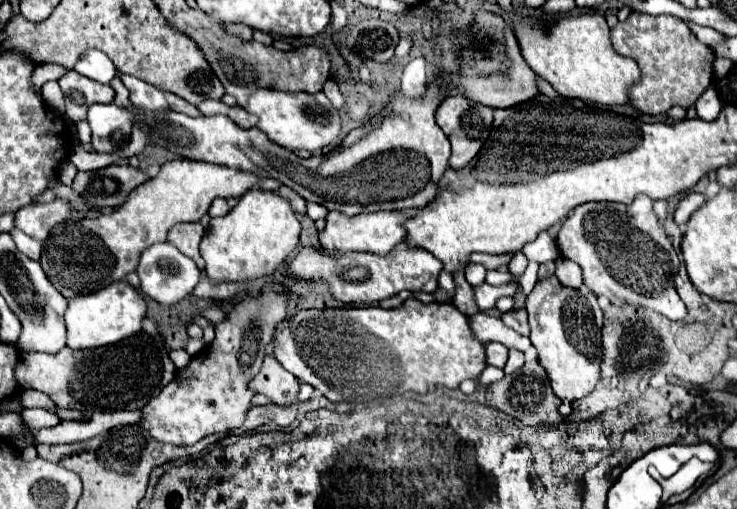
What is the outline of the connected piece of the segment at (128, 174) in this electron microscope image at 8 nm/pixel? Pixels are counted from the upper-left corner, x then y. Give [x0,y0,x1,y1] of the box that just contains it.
[72,165,150,207]

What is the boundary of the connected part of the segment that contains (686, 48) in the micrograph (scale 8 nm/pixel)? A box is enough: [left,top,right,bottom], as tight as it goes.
[610,13,714,115]

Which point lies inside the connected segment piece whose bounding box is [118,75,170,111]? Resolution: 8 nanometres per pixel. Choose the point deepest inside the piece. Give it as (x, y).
(143, 94)

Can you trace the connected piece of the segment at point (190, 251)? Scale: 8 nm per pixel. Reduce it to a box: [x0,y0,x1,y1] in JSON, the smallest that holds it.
[168,223,204,269]

